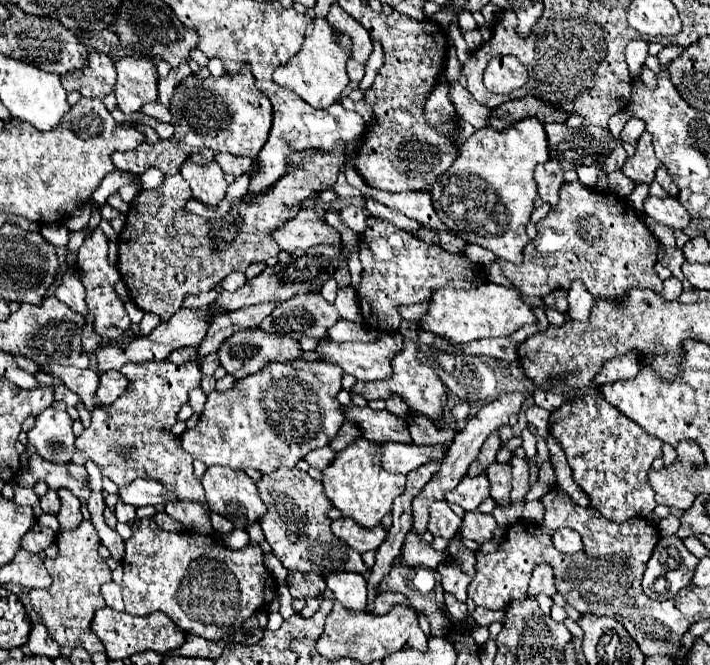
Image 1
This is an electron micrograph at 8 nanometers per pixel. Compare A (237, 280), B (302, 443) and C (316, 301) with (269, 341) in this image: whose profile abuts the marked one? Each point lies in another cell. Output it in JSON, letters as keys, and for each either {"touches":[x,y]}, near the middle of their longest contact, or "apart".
{"A":"apart","B":{"touches":[266,364]},"C":{"touches":[278,333]}}

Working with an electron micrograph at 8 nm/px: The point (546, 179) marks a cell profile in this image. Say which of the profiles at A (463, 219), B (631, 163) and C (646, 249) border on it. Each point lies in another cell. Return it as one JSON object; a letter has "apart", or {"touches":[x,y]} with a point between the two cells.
{"A":{"touches":[533,173]},"B":"apart","C":{"touches":[558,195]}}

